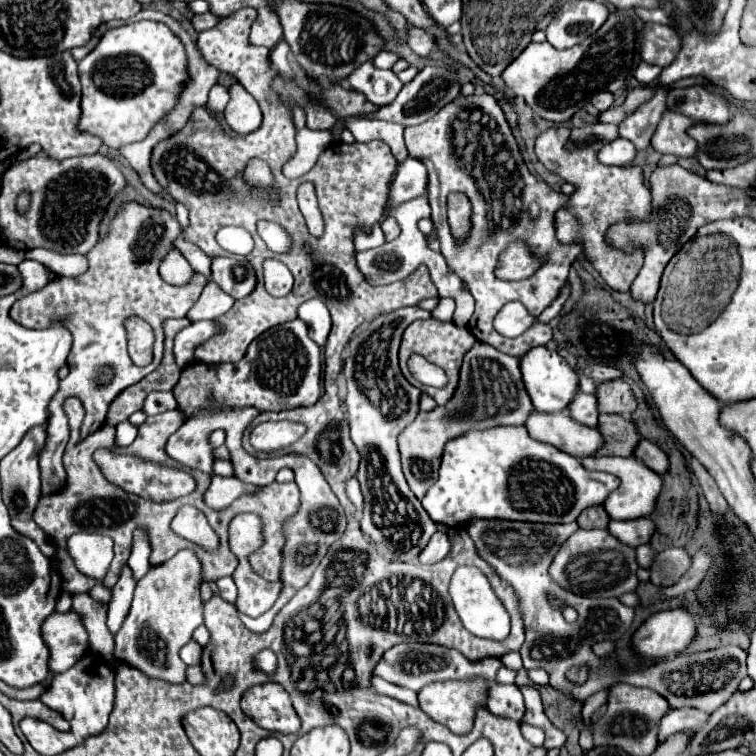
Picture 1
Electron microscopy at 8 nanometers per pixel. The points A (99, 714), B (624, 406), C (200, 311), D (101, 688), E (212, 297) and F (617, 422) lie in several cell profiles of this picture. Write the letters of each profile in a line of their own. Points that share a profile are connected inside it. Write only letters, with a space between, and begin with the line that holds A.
A D
B
C E
F

